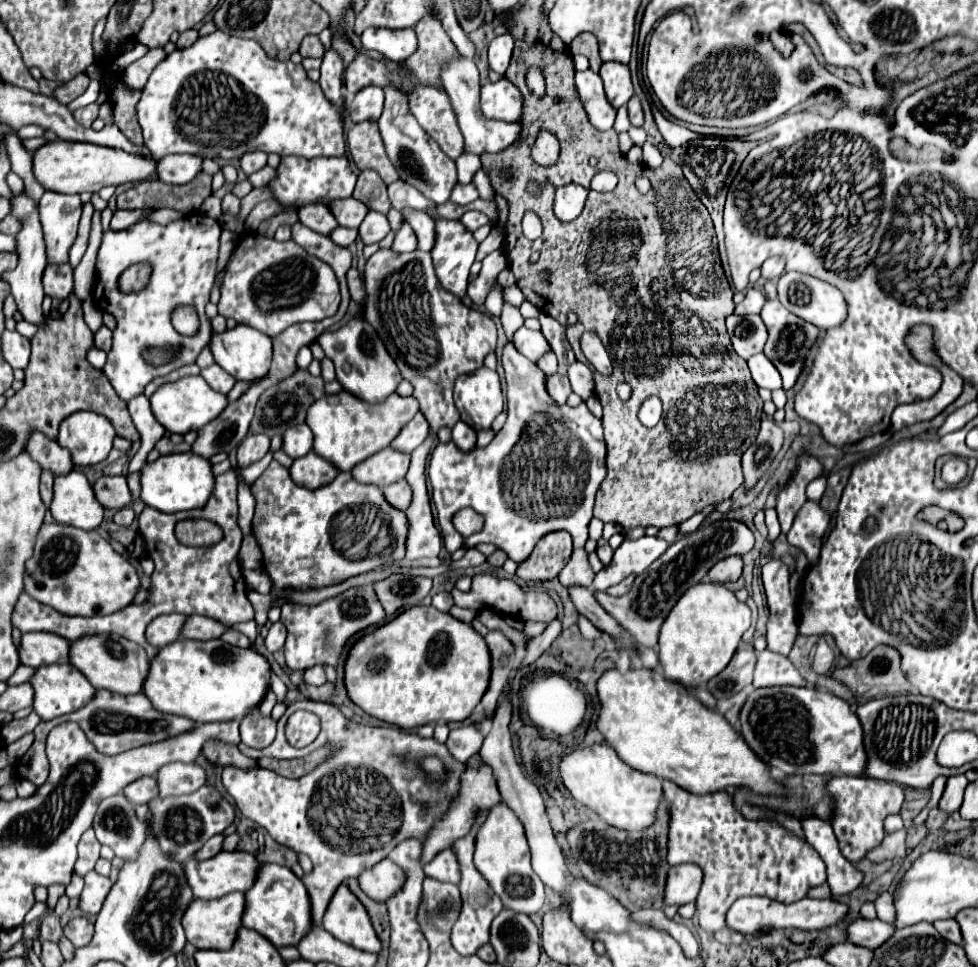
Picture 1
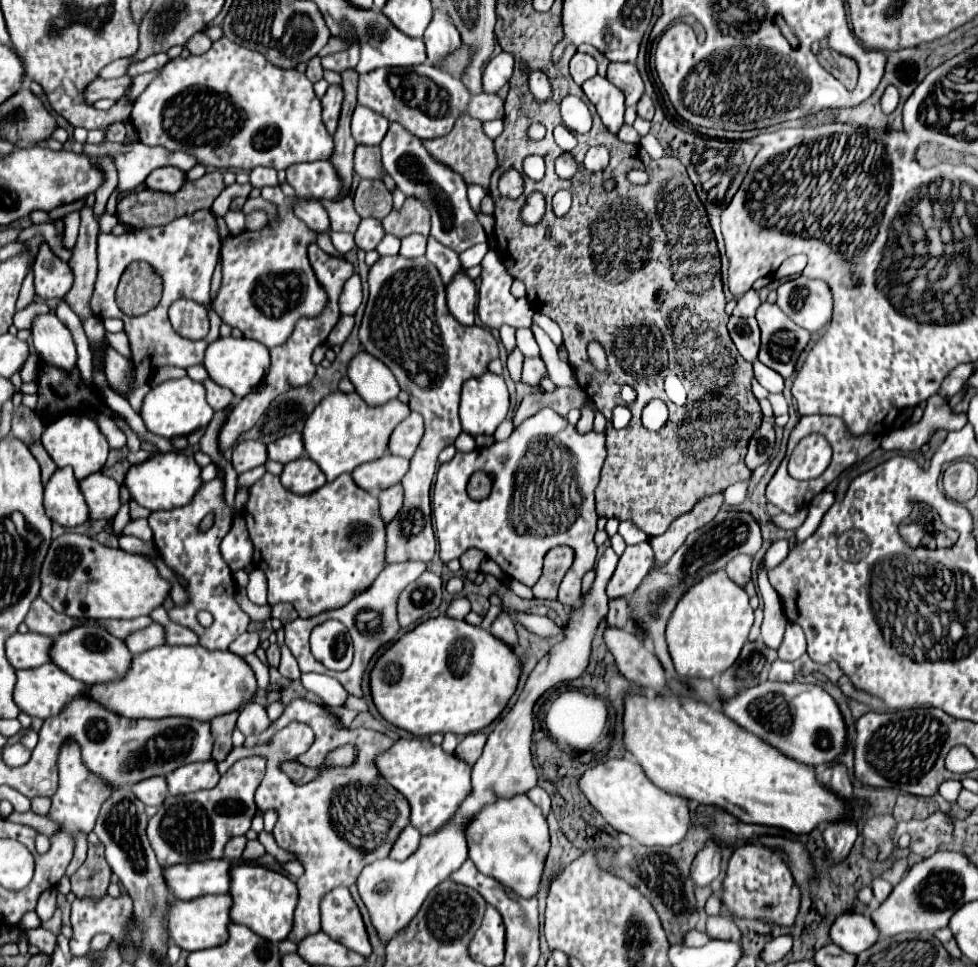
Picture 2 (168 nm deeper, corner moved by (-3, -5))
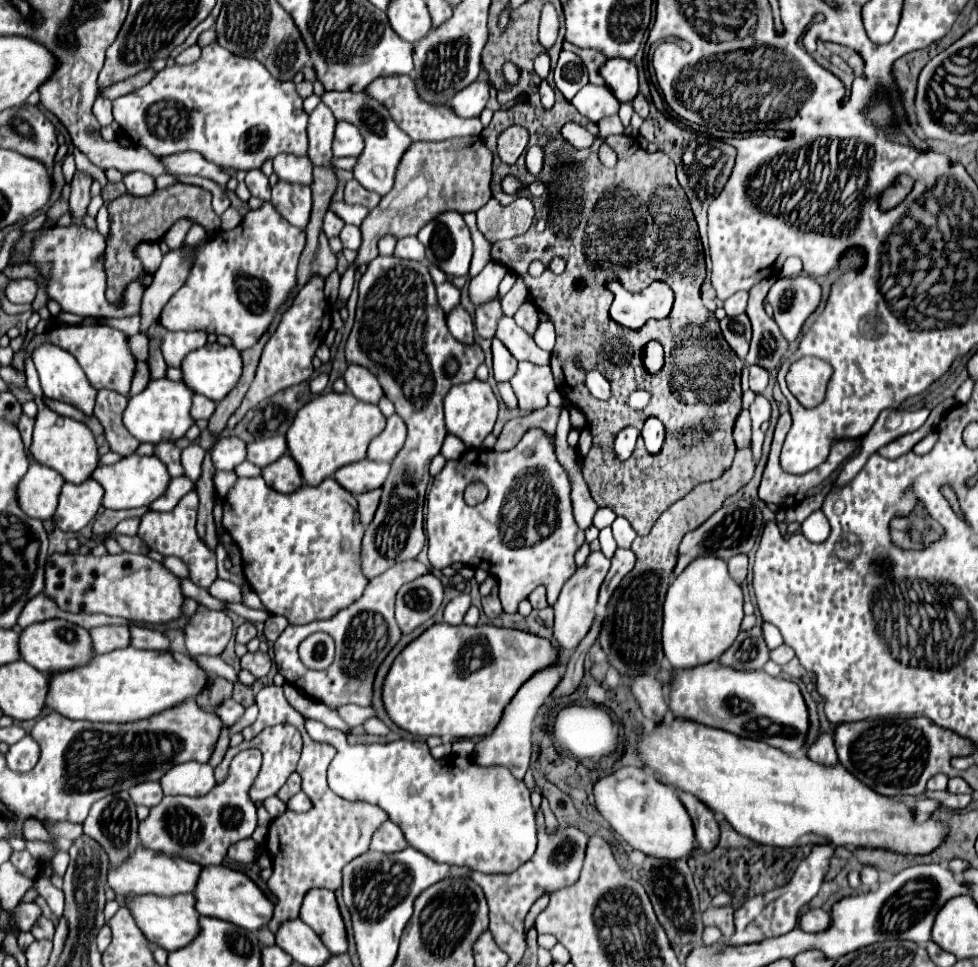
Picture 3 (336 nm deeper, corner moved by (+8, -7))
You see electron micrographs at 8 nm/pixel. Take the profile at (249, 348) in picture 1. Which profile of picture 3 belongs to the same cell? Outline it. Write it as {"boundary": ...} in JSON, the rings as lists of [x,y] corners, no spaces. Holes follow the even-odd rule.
{"boundary":[[[206,344],[190,352],[180,366],[184,384],[214,402],[222,400],[238,382],[242,374],[242,358],[234,346]]]}

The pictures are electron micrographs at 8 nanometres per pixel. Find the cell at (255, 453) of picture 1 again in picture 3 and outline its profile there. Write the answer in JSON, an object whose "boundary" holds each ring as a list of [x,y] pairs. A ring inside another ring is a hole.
{"boundary":[[[222,436],[210,448],[216,470],[234,470],[246,460],[246,444],[238,436]]]}

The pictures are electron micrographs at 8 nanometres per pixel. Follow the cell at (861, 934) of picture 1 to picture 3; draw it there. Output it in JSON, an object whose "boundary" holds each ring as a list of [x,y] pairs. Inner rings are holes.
{"boundary":[[[808,908],[800,916],[800,928],[804,932],[822,932],[830,924],[830,914],[824,912],[822,908]]]}

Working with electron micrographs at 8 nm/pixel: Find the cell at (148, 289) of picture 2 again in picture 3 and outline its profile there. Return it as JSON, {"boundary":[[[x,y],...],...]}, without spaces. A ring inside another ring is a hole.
{"boundary":[[[172,184],[164,190],[156,190],[150,196],[138,198],[132,194],[124,194],[108,204],[110,212],[110,232],[106,238],[104,252],[104,270],[106,270],[106,300],[118,302],[124,288],[142,274],[142,262],[136,256],[136,246],[142,242],[160,242],[162,236],[172,228],[172,224],[180,218],[188,218],[194,224],[204,226],[206,230],[218,230],[218,218],[210,204],[210,192],[200,186],[188,184]]]}

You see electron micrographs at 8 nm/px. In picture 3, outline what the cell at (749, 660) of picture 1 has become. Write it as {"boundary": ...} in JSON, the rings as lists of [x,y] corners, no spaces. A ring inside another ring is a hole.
{"boundary":[[[756,624],[754,628],[740,632],[736,644],[724,652],[720,662],[724,666],[732,666],[736,670],[760,670],[770,660],[770,650],[762,636],[762,626]]]}

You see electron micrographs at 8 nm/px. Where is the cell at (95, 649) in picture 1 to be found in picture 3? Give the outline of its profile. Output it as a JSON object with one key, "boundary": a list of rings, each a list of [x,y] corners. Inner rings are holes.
{"boundary":[[[58,618],[36,622],[36,624],[30,624],[28,628],[24,628],[18,638],[18,648],[20,648],[20,658],[44,674],[72,670],[76,666],[86,664],[94,656],[88,630],[84,630],[82,626],[76,626],[68,620],[58,620]]]}

